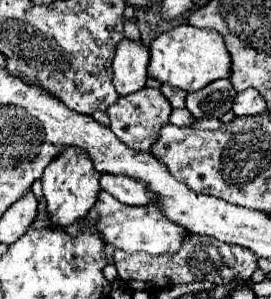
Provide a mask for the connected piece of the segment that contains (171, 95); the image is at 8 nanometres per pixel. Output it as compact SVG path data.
M162 85L160 91L170 101L172 107L184 107L184 101L186 101L186 95L188 95L186 91L178 91L176 87L166 87L166 85Z

